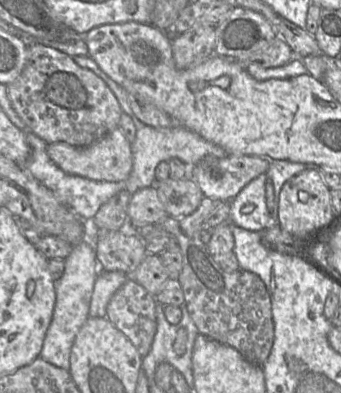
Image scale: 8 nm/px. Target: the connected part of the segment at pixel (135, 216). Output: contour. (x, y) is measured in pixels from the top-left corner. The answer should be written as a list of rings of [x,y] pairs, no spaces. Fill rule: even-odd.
[[[154,186],[144,187],[131,194],[128,221],[133,227],[154,223],[169,216]]]

